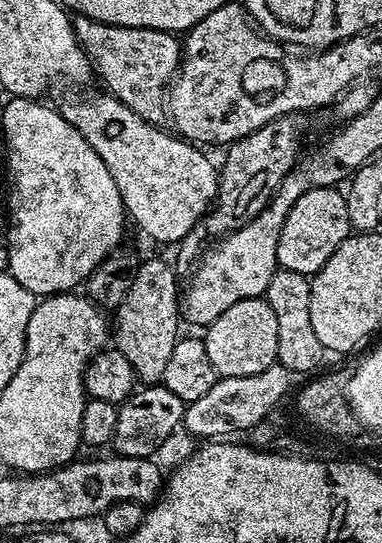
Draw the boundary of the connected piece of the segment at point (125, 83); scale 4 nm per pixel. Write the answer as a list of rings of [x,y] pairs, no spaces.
[[[76,16],[73,21],[73,31],[79,40],[79,48],[87,53],[94,72],[104,81],[106,92],[116,97],[125,107],[129,107],[141,119],[151,124],[162,124],[167,117],[165,94],[179,68],[181,60],[181,41],[174,32],[165,29],[138,29],[137,27],[121,27],[94,21],[88,17]]]

